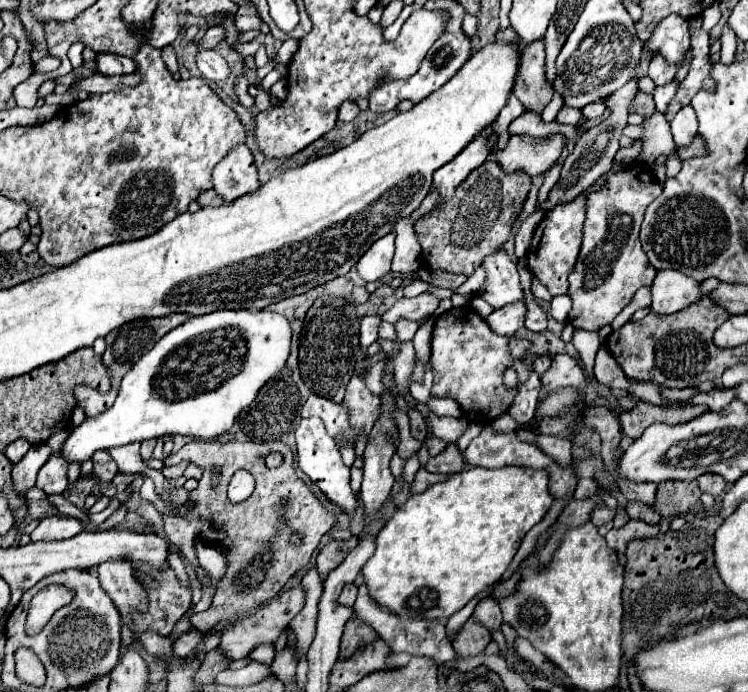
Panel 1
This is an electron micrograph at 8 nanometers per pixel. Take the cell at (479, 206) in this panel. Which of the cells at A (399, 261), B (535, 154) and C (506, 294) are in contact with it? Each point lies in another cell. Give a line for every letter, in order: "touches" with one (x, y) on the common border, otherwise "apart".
A: touches (416, 234)
B: touches (510, 171)
C: touches (490, 254)

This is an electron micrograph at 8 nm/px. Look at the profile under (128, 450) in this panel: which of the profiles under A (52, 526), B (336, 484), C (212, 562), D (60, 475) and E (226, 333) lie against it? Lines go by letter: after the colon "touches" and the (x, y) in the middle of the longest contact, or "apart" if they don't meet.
A: apart
B: apart
C: apart
D: apart
E: touches (122, 445)

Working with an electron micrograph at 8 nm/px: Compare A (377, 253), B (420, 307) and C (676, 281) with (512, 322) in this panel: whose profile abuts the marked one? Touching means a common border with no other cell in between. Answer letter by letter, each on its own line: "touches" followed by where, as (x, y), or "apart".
A: apart
B: apart
C: apart

